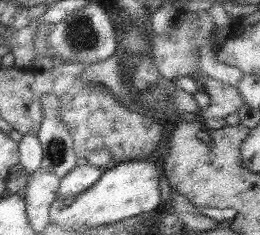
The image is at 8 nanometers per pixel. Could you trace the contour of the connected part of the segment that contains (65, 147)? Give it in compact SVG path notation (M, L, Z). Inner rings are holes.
M41 94L39 104L42 119L34 134L42 148L39 167L43 172L50 172L57 178L63 178L78 163L72 149L72 140L67 129L57 118L59 108L57 98L53 94Z

